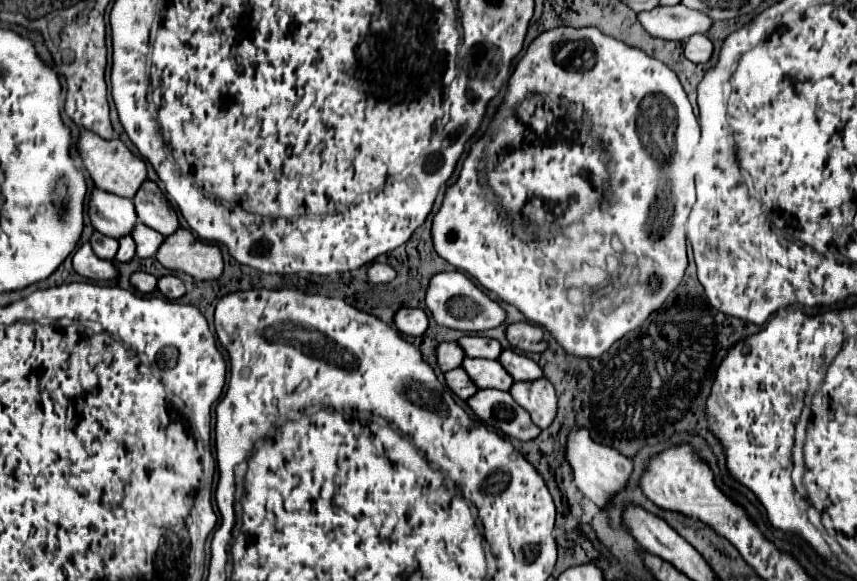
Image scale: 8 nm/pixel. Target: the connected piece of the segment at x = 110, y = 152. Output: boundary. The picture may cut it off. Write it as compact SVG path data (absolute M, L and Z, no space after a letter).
M81 129L79 153L81 153L83 165L87 167L87 171L89 171L91 179L95 181L97 189L103 189L107 193L133 199L135 193L139 191L141 183L147 179L147 165L145 165L145 161L141 157L133 155L119 139L105 141L105 139L97 137L95 133L91 133L87 129Z

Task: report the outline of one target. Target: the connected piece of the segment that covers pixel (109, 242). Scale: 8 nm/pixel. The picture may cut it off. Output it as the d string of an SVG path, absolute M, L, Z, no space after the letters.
M95 231L93 237L91 237L91 247L93 247L93 251L95 251L97 257L113 261L113 257L117 253L117 239L111 239L111 237Z

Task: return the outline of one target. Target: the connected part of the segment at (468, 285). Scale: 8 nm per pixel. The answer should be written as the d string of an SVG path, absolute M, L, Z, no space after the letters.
M447 271L447 273L437 273L427 289L427 307L433 313L433 319L449 329L459 329L459 331L487 331L493 327L499 327L507 313L505 309L493 301L489 295L485 295L465 273L461 271Z

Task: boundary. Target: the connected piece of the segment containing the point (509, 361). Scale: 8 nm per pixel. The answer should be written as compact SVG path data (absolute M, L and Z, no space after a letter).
M505 349L499 355L499 363L511 373L515 381L535 381L543 377L543 369L539 369L533 359L529 359L527 355L519 355L511 349Z

